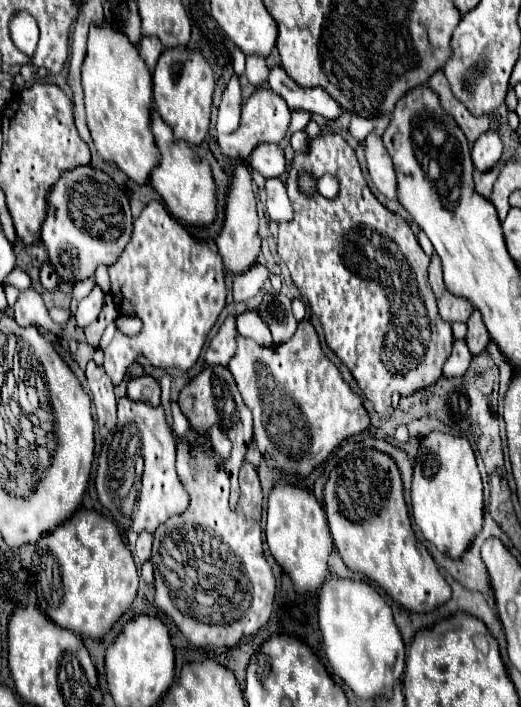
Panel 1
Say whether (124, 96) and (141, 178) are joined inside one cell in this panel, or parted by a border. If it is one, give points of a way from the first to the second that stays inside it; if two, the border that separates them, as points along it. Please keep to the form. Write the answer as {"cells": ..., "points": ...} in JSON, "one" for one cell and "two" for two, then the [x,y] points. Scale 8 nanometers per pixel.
{"cells":"one","points":[[114,138]]}

